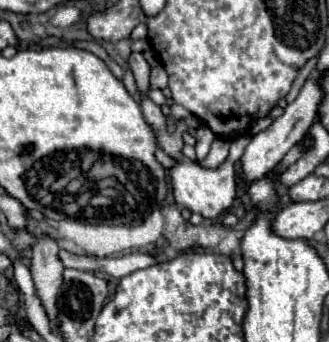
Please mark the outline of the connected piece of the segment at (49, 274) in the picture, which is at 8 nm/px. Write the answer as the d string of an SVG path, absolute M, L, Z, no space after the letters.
M40 236L38 242L32 246L32 278L36 284L38 298L46 308L46 314L52 324L56 324L56 296L60 290L60 274L64 266L56 262L58 244L50 236Z

